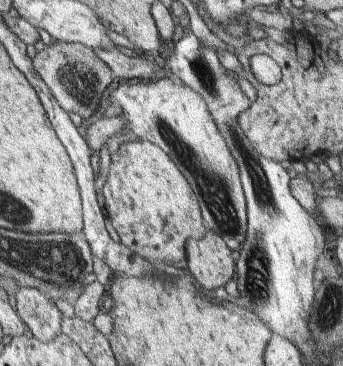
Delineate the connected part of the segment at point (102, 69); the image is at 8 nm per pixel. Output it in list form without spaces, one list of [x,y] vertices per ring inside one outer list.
[[[56,41],[32,59],[34,69],[47,83],[59,106],[68,113],[78,113],[83,119],[98,109],[106,87],[115,79],[112,70],[97,55],[94,49],[82,44]]]

